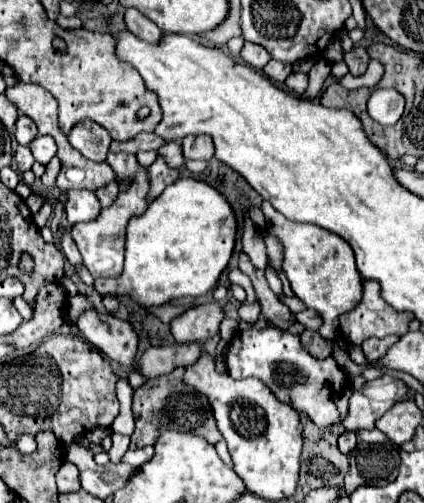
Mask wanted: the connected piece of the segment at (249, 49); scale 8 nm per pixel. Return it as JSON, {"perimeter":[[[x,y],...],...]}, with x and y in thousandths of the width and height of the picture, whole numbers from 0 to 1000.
{"perimeter":[[[575,83],[575,95],[571,95],[566,111],[571,111],[571,119],[580,127],[590,127],[594,135],[608,135],[608,139],[618,139],[632,127],[632,119],[637,119],[632,99],[623,91],[594,87],[594,83]]]}

